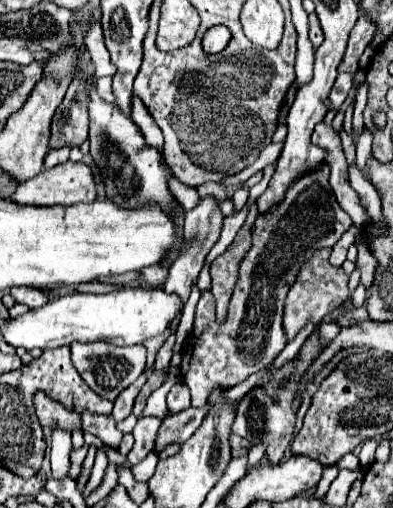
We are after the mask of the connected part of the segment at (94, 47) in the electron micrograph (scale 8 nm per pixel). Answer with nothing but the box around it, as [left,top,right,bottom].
[84,20,116,78]

